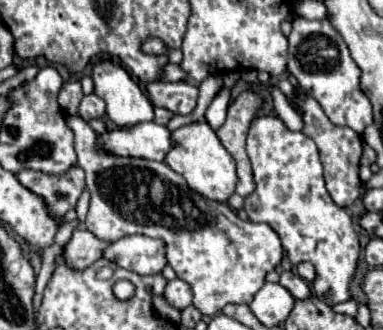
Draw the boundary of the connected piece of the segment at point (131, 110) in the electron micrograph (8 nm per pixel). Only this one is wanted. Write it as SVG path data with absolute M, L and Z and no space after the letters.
M102 60L92 66L94 92L106 102L106 114L116 126L134 126L154 118L154 108L124 66Z

